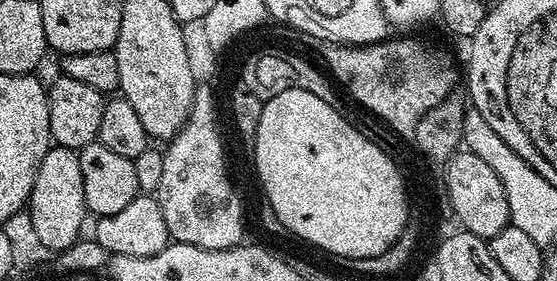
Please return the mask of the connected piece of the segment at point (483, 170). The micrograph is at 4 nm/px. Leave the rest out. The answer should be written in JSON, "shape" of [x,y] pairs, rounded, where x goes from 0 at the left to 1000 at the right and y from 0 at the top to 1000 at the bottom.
{"shape":[[[828,530],[797,584],[799,651],[795,676],[803,698],[804,733],[813,733],[820,779],[833,819],[867,854],[882,854],[889,829],[916,804],[914,747],[910,744],[910,687],[903,687],[903,644],[889,630],[889,612],[853,559],[853,544]]]}

